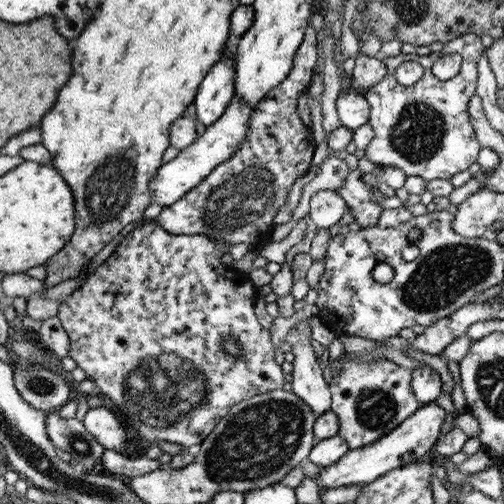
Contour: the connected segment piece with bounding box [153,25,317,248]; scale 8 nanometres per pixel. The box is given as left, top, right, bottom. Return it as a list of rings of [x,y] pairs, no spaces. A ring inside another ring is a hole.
[[[308,25],[302,36],[302,43],[293,55],[289,74],[276,87],[267,91],[252,108],[248,120],[248,133],[241,141],[239,149],[229,159],[217,164],[197,187],[189,190],[189,193],[177,200],[172,207],[162,208],[159,216],[153,221],[159,228],[174,235],[205,235],[218,242],[229,243],[230,246],[243,243],[254,248],[264,246],[268,242],[269,231],[274,227],[272,218],[283,206],[284,197],[289,194],[295,180],[310,169],[315,144],[310,128],[301,123],[295,111],[295,102],[299,93],[306,92],[310,76],[314,73],[317,56],[315,43],[315,31]]]

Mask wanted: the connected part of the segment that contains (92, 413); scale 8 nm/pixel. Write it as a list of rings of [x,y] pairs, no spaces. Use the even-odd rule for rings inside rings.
[[[103,406],[87,409],[82,424],[104,449],[118,453],[121,450],[121,454],[124,454],[122,450],[125,446],[125,428],[117,422],[111,409]]]

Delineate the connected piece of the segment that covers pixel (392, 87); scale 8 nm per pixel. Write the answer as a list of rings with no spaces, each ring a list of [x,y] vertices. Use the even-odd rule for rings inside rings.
[[[469,32],[446,42],[440,51],[428,55],[399,52],[387,58],[380,54],[379,60],[385,65],[386,73],[364,95],[369,105],[368,123],[374,132],[364,149],[367,160],[375,166],[393,166],[406,176],[419,176],[426,182],[449,180],[453,174],[475,163],[480,146],[470,123],[467,103],[475,95],[477,61],[484,49],[479,36]],[[447,53],[460,53],[460,67],[453,77],[442,81],[432,74],[430,68],[437,58]],[[409,61],[419,64],[423,74],[417,82],[403,86],[395,80],[393,71],[402,62]]]

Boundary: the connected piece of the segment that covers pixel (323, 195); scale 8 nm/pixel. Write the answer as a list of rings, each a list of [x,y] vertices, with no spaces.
[[[318,191],[309,199],[308,221],[317,230],[328,229],[334,224],[338,224],[346,210],[344,200],[335,191]]]

